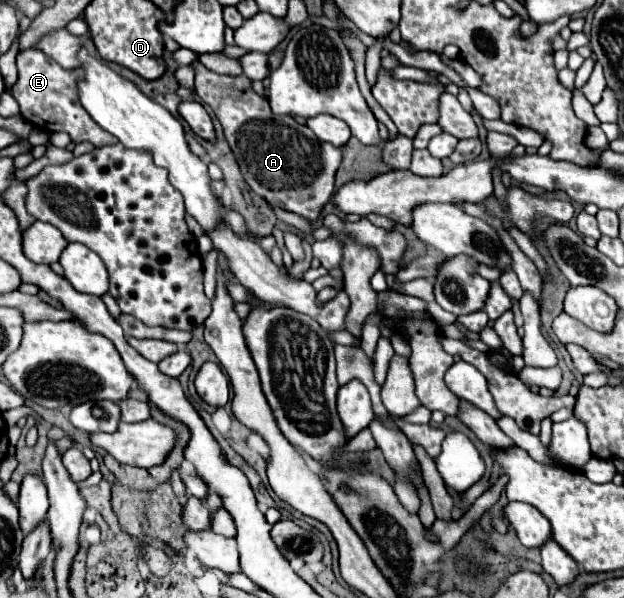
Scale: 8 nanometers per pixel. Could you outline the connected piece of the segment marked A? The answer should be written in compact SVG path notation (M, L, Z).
M192 62L192 68L196 72L196 94L220 120L226 142L230 144L248 186L266 202L316 220L334 192L334 174L346 146L332 146L318 140L310 128L298 124L294 118L284 116L282 126L282 116L274 116L268 100L254 92L252 82L246 76L216 74L202 62Z

